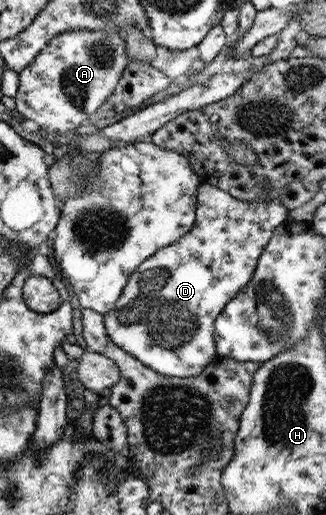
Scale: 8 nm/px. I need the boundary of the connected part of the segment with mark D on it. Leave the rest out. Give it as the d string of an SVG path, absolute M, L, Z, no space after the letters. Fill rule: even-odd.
M201 184L196 223L190 233L146 259L129 276L129 282L113 310L103 315L103 326L112 342L166 377L186 378L200 374L216 354L214 320L228 303L245 290L253 278L262 251L276 229L288 219L289 211L278 200L242 201L213 185Z

